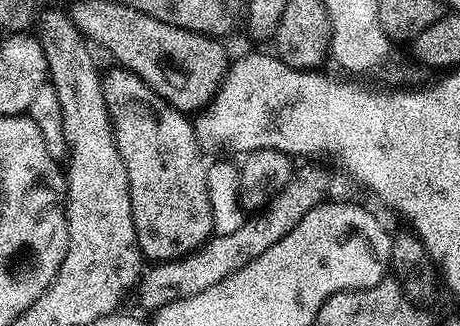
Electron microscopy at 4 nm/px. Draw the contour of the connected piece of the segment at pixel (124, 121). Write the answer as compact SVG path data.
M120 66L112 67L102 73L101 87L111 119L111 132L115 135L115 145L129 178L131 217L140 253L146 259L148 256L151 262L178 260L180 256L195 251L213 235L213 218L207 193L208 165L203 164L199 140L195 137L195 125L183 112L159 97L136 73Z

